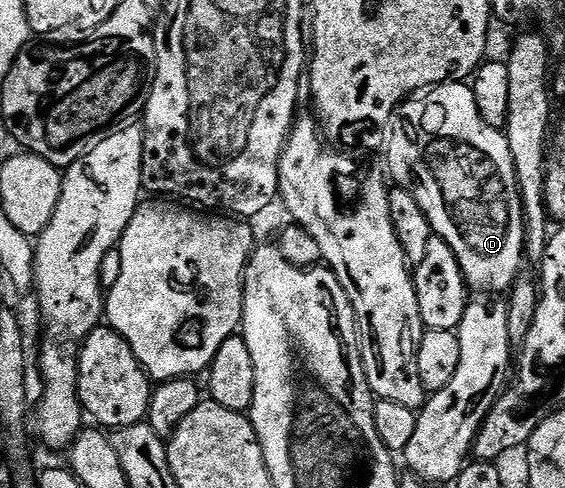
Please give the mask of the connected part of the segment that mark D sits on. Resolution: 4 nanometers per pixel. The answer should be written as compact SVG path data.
M453 81L451 83L439 83L437 87L430 87L427 91L409 97L400 105L399 111L394 116L390 138L386 144L388 151L388 167L391 178L396 179L401 188L411 191L412 196L430 221L433 236L437 239L444 239L450 249L454 249L454 257L458 257L458 265L464 274L464 282L476 293L504 293L511 288L517 279L521 278L520 266L525 266L526 256L524 253L524 210L520 200L520 190L516 180L514 169L514 157L510 157L510 145L508 136L499 127L490 126L479 112L475 104L474 93L471 86L464 81Z

